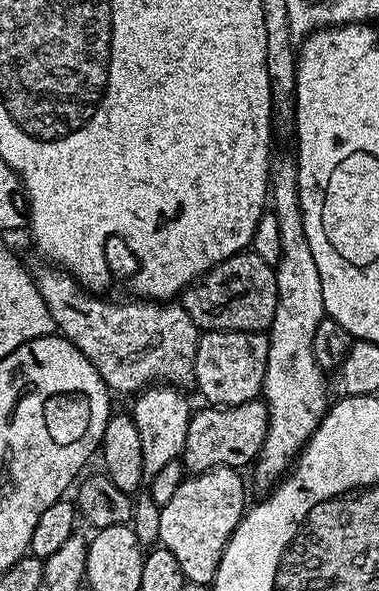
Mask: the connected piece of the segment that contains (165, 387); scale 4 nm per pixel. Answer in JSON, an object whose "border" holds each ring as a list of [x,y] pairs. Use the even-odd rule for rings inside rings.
{"border":[[[155,382],[142,389],[133,397],[132,415],[136,422],[136,430],[140,430],[140,447],[143,459],[143,477],[149,478],[160,474],[168,462],[179,459],[184,450],[184,438],[188,438],[188,422],[192,415],[192,407],[186,401],[181,387],[169,382]]]}

